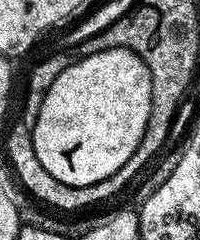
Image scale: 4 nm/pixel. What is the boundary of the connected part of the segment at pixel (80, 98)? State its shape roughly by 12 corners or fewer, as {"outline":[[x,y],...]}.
{"outline":[[127,48],[55,76],[32,128],[51,176],[107,180],[151,116]]}

